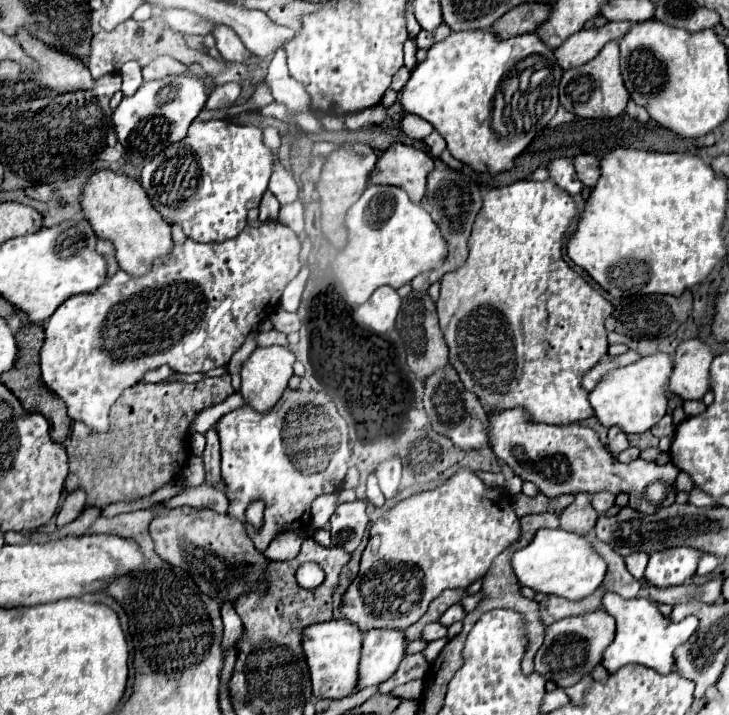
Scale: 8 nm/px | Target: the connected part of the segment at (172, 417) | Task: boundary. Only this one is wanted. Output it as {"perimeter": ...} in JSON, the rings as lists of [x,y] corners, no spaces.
{"perimeter":[[[222,374],[218,378],[204,378],[198,384],[186,382],[160,382],[160,384],[134,384],[132,388],[124,390],[122,396],[114,402],[110,410],[110,430],[106,434],[92,432],[84,422],[74,422],[72,436],[66,442],[70,474],[66,480],[66,490],[74,492],[78,486],[88,494],[88,506],[106,508],[114,502],[132,502],[142,496],[150,496],[156,488],[162,488],[170,482],[182,464],[186,462],[186,436],[194,416],[208,406],[214,406],[226,400],[232,394],[230,374]]]}

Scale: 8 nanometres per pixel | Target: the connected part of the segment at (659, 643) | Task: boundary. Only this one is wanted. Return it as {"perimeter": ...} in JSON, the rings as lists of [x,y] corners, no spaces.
{"perimeter":[[[604,594],[602,610],[606,610],[616,620],[616,640],[604,650],[602,666],[608,672],[618,670],[624,664],[640,664],[656,670],[658,674],[670,674],[674,670],[674,650],[688,640],[688,636],[694,634],[698,628],[698,618],[688,616],[682,622],[672,622],[670,618],[664,618],[658,606],[648,598],[630,598],[624,600],[618,594]]]}

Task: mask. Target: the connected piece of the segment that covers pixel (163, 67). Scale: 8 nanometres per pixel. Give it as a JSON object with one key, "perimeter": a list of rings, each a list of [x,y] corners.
{"perimeter":[[[160,56],[160,58],[152,60],[148,66],[144,66],[144,70],[142,70],[144,80],[158,80],[158,78],[186,74],[186,72],[188,72],[188,68],[170,56]]]}

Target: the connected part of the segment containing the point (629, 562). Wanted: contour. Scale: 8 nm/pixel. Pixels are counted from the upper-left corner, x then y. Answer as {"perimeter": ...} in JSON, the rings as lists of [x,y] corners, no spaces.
{"perimeter":[[[634,552],[632,556],[626,556],[626,566],[636,580],[640,580],[644,576],[646,564],[648,564],[648,556],[644,552]]]}

